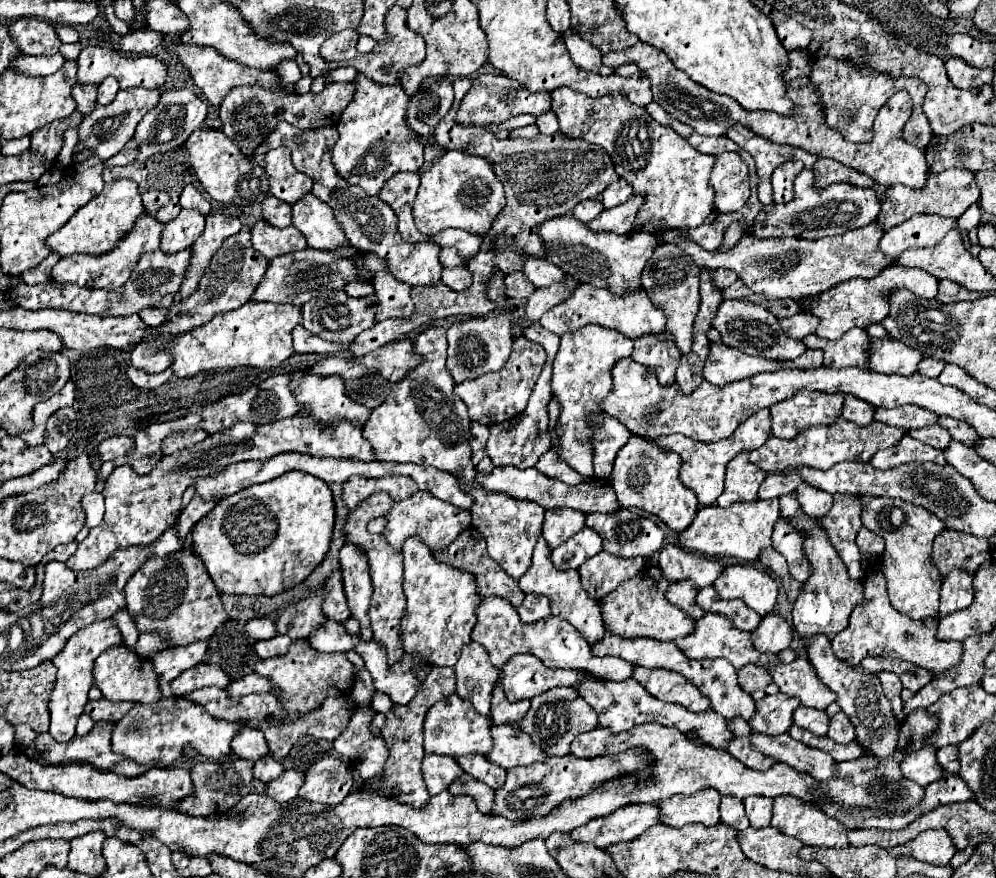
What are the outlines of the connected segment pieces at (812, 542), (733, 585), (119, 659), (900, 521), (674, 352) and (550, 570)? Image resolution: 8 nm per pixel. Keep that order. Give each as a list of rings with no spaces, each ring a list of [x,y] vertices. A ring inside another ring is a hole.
[[[791,492],[789,496],[781,496],[781,516],[793,518],[795,524],[805,532],[805,556],[813,564],[813,576],[805,582],[803,592],[797,596],[793,604],[793,628],[801,636],[801,640],[809,640],[813,634],[825,634],[829,640],[833,640],[835,634],[839,634],[849,620],[849,614],[855,604],[861,604],[863,598],[863,586],[859,580],[851,580],[847,576],[847,568],[831,542],[825,538],[825,532],[815,526],[817,518],[809,518],[799,510],[797,498]]]
[[[751,564],[727,566],[713,582],[713,588],[723,600],[739,598],[761,616],[769,614],[777,600],[777,582]]]
[[[119,644],[117,648],[109,648],[109,652],[103,652],[93,666],[93,678],[97,688],[103,692],[103,696],[111,702],[157,702],[161,698],[161,684],[159,676],[153,668],[153,662],[149,658],[141,658],[125,644]]]
[[[861,496],[863,502],[863,526],[871,532],[883,536],[885,552],[883,552],[883,570],[887,580],[887,594],[895,610],[905,612],[913,620],[936,617],[939,610],[940,588],[942,576],[931,564],[931,544],[935,536],[945,530],[945,524],[929,514],[929,510],[921,506],[913,506],[899,498],[875,498]]]
[[[641,336],[635,340],[633,360],[641,362],[657,374],[659,384],[673,384],[677,360],[681,358],[679,348],[671,340],[659,340],[657,336]]]
[[[539,538],[535,550],[533,550],[533,564],[531,568],[523,574],[521,582],[519,582],[523,592],[531,592],[531,594],[545,594],[551,602],[551,612],[557,618],[567,620],[571,626],[575,626],[583,638],[589,642],[589,646],[599,644],[601,636],[605,636],[605,628],[603,628],[603,620],[601,620],[601,610],[599,610],[599,602],[589,598],[589,594],[585,592],[585,588],[579,582],[579,572],[577,570],[557,570],[551,564],[551,550],[547,546],[547,542],[543,538]]]

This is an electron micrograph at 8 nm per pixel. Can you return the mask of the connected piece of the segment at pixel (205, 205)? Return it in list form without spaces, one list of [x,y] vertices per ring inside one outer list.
[[[187,184],[181,192],[181,198],[179,198],[179,204],[183,208],[195,208],[199,210],[201,214],[209,214],[211,210],[211,202],[193,186],[193,184]]]

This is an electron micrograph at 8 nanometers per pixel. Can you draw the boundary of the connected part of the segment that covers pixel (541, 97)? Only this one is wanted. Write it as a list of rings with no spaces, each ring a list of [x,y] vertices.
[[[483,74],[477,76],[471,84],[471,90],[461,102],[461,108],[457,112],[457,122],[461,124],[479,124],[487,126],[493,122],[503,122],[511,116],[517,114],[533,114],[541,116],[551,110],[551,94],[549,92],[535,92],[531,94],[525,86],[515,86],[515,88],[495,88],[495,74]]]

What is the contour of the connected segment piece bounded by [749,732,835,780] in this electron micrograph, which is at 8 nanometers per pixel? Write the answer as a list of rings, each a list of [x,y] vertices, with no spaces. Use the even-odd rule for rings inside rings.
[[[751,732],[749,742],[753,748],[757,748],[757,752],[763,752],[765,756],[777,762],[785,762],[801,772],[807,772],[817,780],[827,780],[835,774],[835,760],[827,752],[809,748],[807,744],[793,740],[787,732],[781,736],[763,736]]]

